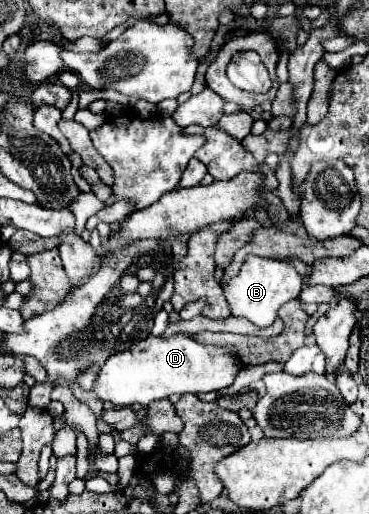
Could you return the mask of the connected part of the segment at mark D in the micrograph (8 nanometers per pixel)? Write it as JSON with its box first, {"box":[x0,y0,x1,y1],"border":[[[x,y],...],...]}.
{"box":[92,335,242,407],"border":[[[148,335],[146,339],[132,345],[128,351],[112,355],[100,367],[92,391],[98,395],[98,399],[110,401],[116,407],[130,407],[134,403],[146,407],[150,401],[166,399],[172,393],[184,395],[220,391],[232,385],[238,369],[242,367],[240,361],[232,355],[234,351],[230,347],[204,347],[198,341],[184,335]]]}

